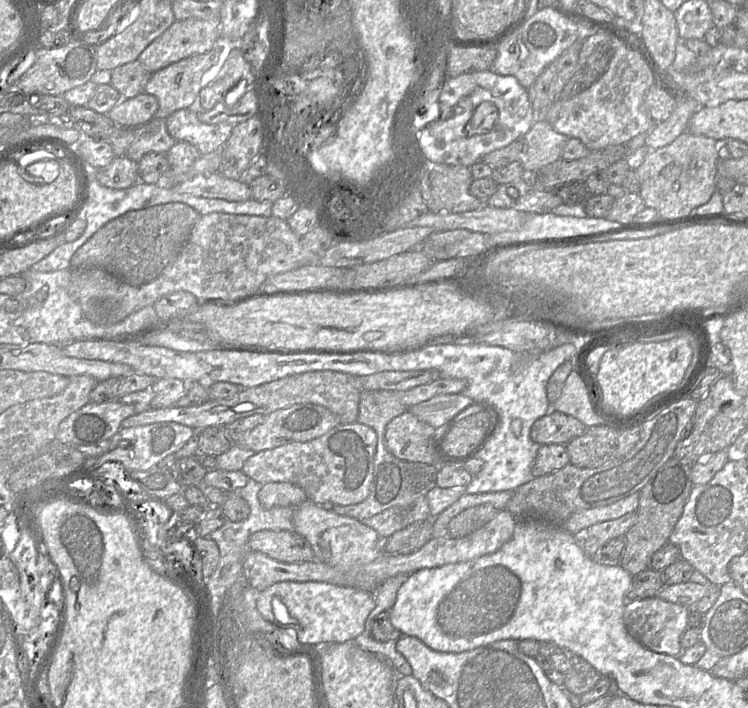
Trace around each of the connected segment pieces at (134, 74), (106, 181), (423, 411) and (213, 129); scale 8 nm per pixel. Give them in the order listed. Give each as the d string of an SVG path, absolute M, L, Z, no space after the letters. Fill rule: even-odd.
M137 59L113 69L111 85L122 99L129 99L144 92L151 75Z
M115 157L107 168L97 170L97 180L108 188L129 188L140 181L138 162L126 157Z
M446 394L434 396L410 406L407 411L420 421L429 424L435 429L451 421L458 413L476 402L466 395Z
M197 107L180 109L165 119L168 133L176 141L192 144L200 155L219 151L233 130L229 123L206 124L198 119Z

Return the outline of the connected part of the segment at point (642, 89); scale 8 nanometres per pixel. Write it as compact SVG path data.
M618 45L606 71L589 88L568 99L556 99L546 108L537 112L536 119L544 119L558 132L569 138L579 139L590 151L608 146L626 144L633 137L649 132L654 126L646 106L645 94L657 82L657 76L646 56L627 45Z

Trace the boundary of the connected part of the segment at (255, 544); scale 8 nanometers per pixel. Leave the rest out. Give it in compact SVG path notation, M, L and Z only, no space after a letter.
M260 530L248 541L251 551L258 551L285 563L315 561L315 554L307 540L295 530Z

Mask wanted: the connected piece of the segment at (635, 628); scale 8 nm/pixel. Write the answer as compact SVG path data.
M657 596L627 601L623 621L629 634L647 649L661 654L678 657L683 651L681 636L688 628L688 608L664 601Z

